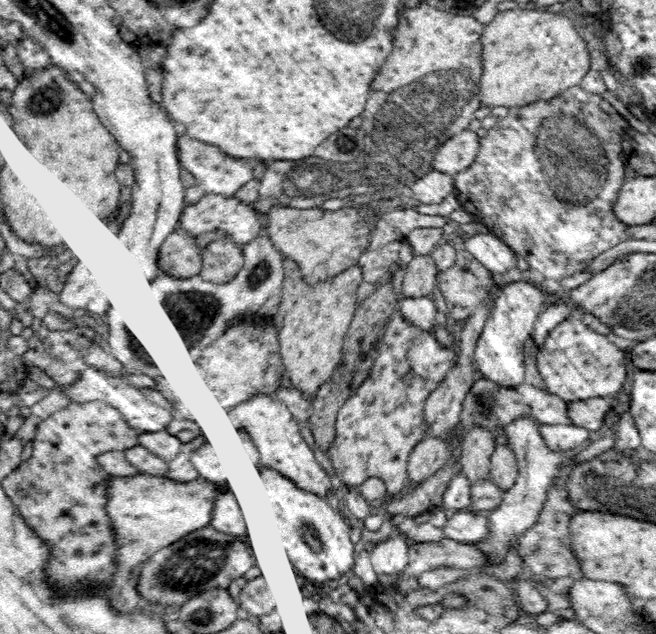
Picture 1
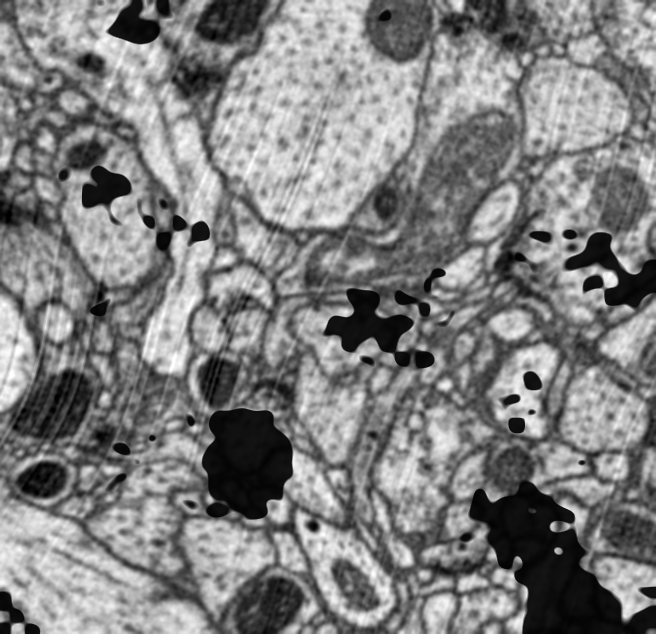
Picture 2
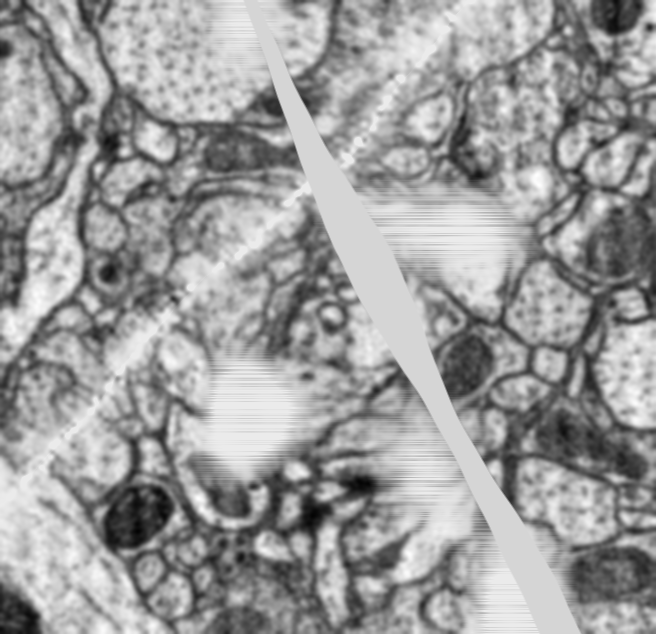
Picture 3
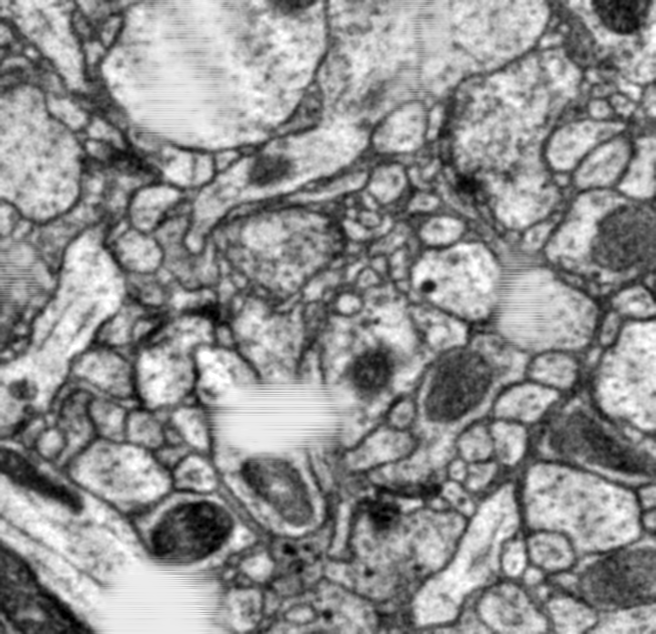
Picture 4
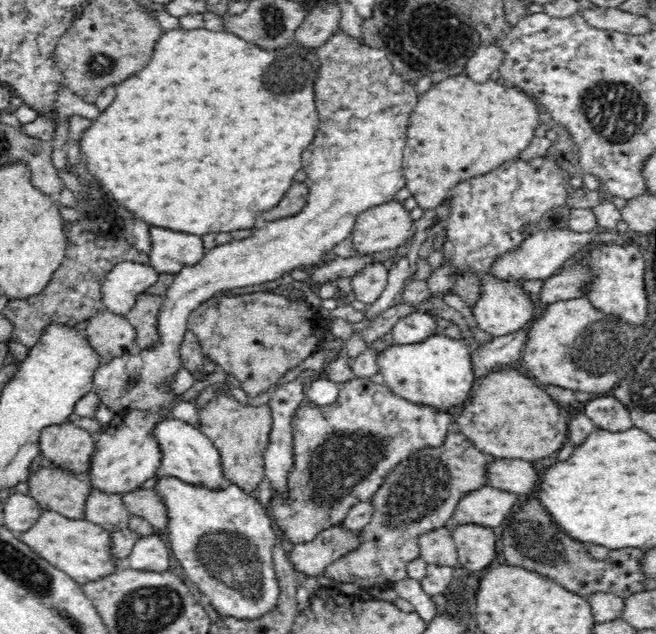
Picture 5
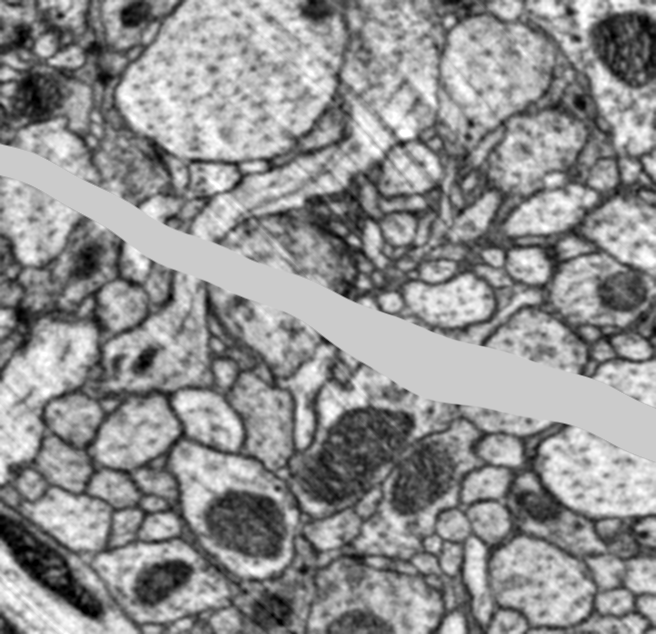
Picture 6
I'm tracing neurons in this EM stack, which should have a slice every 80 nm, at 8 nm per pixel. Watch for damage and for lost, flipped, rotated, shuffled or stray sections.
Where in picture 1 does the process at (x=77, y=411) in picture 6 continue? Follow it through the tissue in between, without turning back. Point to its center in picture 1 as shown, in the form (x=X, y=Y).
(x=97, y=385)

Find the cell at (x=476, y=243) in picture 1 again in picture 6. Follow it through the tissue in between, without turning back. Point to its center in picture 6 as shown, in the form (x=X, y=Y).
(x=435, y=273)

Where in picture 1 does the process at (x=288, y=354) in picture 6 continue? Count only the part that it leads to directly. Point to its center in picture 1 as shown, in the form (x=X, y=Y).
(x=327, y=241)

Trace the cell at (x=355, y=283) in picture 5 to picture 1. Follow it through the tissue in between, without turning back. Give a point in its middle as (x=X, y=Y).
(x=429, y=190)

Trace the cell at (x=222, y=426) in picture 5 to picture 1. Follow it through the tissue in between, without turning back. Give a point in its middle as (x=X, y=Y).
(x=314, y=323)

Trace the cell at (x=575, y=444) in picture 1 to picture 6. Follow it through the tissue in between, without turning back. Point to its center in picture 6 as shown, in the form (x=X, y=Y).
(x=490, y=482)

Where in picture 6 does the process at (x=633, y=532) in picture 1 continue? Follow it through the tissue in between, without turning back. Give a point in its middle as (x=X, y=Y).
(x=553, y=589)

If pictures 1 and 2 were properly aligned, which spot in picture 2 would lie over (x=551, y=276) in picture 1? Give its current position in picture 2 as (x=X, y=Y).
(x=578, y=323)

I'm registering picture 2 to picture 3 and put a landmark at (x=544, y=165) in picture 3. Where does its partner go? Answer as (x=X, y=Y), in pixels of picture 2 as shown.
(x=627, y=256)

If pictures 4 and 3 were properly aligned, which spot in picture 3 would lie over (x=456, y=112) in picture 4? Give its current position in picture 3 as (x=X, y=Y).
(x=475, y=110)

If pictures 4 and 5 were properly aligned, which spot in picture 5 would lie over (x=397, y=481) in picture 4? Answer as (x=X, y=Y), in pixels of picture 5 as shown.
(x=357, y=573)

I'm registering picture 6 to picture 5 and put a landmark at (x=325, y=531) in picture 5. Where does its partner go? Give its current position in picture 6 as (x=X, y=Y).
(x=346, y=505)

